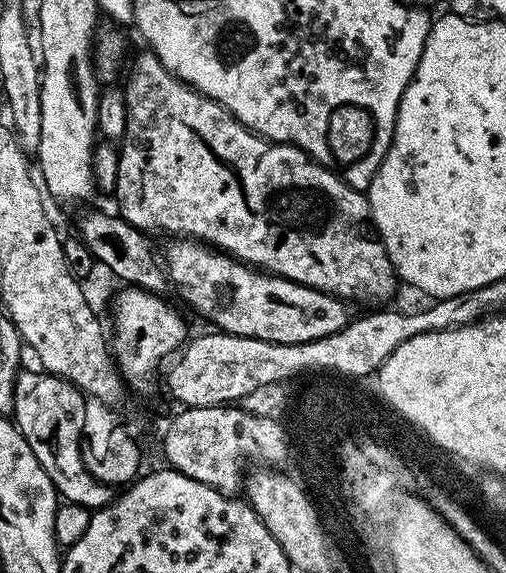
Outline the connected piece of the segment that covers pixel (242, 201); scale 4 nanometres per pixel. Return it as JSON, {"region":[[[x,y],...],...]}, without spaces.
{"region":[[[148,49],[142,51],[142,55],[134,61],[133,68],[129,71],[129,84],[123,87],[127,108],[127,142],[124,144],[124,146],[126,145],[125,151],[123,147],[120,152],[119,177],[115,192],[117,203],[121,206],[119,208],[121,218],[146,233],[153,233],[153,230],[170,231],[170,236],[173,237],[188,237],[210,244],[254,268],[266,273],[282,275],[293,283],[301,283],[304,287],[314,287],[316,291],[336,295],[338,299],[346,301],[358,299],[361,303],[381,305],[384,304],[381,303],[384,299],[389,299],[396,293],[397,287],[399,288],[397,271],[370,220],[369,200],[362,192],[357,191],[354,187],[348,187],[336,171],[329,170],[326,164],[318,163],[316,159],[301,148],[294,147],[292,143],[274,143],[262,139],[257,132],[250,131],[249,128],[242,125],[226,107],[222,107],[214,99],[202,95],[200,91],[196,91],[182,79],[176,79],[163,65],[163,61],[159,61],[155,52]]]}

